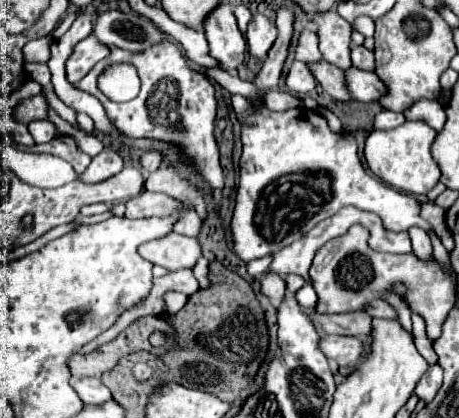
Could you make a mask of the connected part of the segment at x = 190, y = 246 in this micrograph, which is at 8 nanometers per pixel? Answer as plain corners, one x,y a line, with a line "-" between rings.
168,234
160,240
152,240
140,246
140,254
168,270
182,270
194,268
198,258
202,256
202,248
198,238
188,238
182,234

